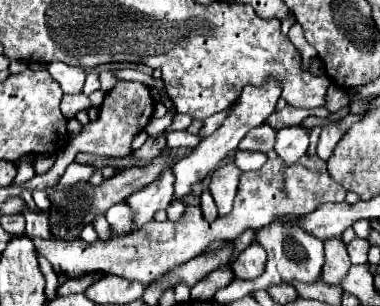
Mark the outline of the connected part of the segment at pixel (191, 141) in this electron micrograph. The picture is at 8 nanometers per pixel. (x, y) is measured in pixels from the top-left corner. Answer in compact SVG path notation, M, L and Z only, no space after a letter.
M187 130L173 131L167 134L167 146L176 147L195 147L202 138L198 135L191 134Z

